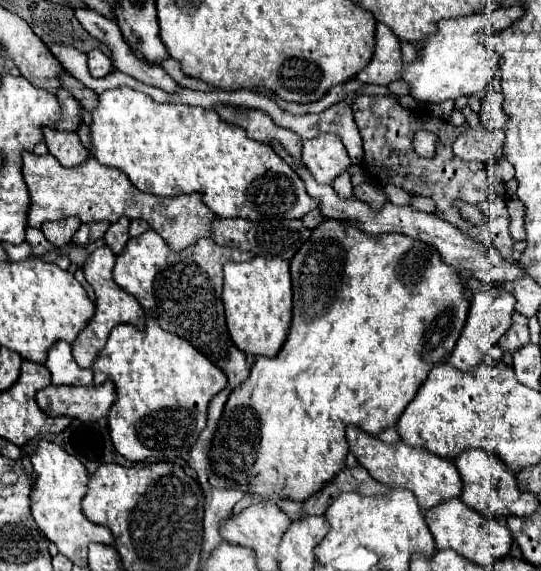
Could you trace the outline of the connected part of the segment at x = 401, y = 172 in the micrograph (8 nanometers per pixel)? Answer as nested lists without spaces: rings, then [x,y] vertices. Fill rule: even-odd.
[[[359,95],[353,101],[353,115],[355,123],[359,127],[359,133],[363,137],[363,165],[365,169],[375,175],[379,181],[393,181],[395,185],[403,187],[411,195],[425,195],[431,197],[437,205],[435,215],[441,219],[453,223],[461,231],[467,231],[467,235],[475,235],[481,243],[487,243],[501,251],[501,255],[511,257],[513,255],[513,245],[515,239],[509,233],[509,213],[505,205],[505,183],[491,183],[487,179],[487,169],[485,163],[479,161],[465,161],[457,157],[451,149],[455,143],[457,135],[467,129],[467,123],[463,127],[453,127],[451,123],[437,119],[437,117],[419,117],[411,113],[409,109],[403,109],[395,97],[385,97],[385,95]],[[427,129],[439,137],[437,141],[437,153],[433,159],[425,159],[415,155],[415,149],[411,145],[415,131]],[[451,201],[465,201],[483,213],[483,221],[473,225],[465,221],[459,213],[459,207]]]

